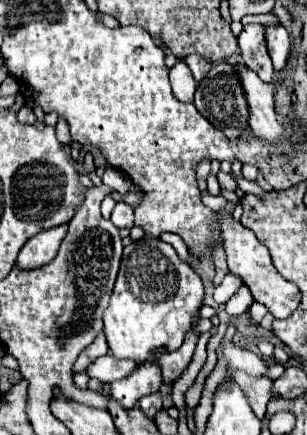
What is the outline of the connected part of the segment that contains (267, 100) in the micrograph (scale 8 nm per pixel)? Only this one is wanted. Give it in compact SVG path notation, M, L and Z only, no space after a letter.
M237 62L237 72L239 72L239 80L243 86L245 98L249 100L249 126L251 126L251 130L259 138L263 138L265 142L277 144L283 138L285 128L279 124L277 114L275 114L275 106L273 106L275 82L265 84L257 76L257 72L253 72L243 62Z

